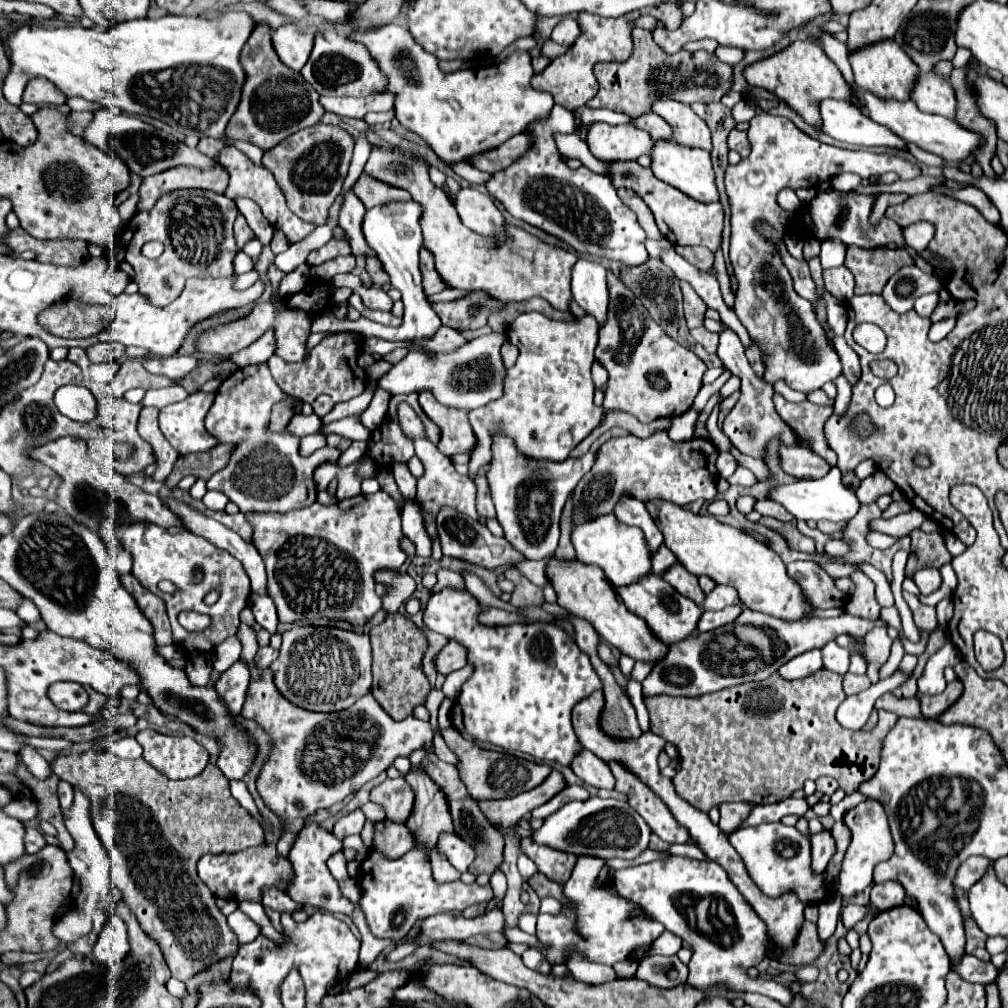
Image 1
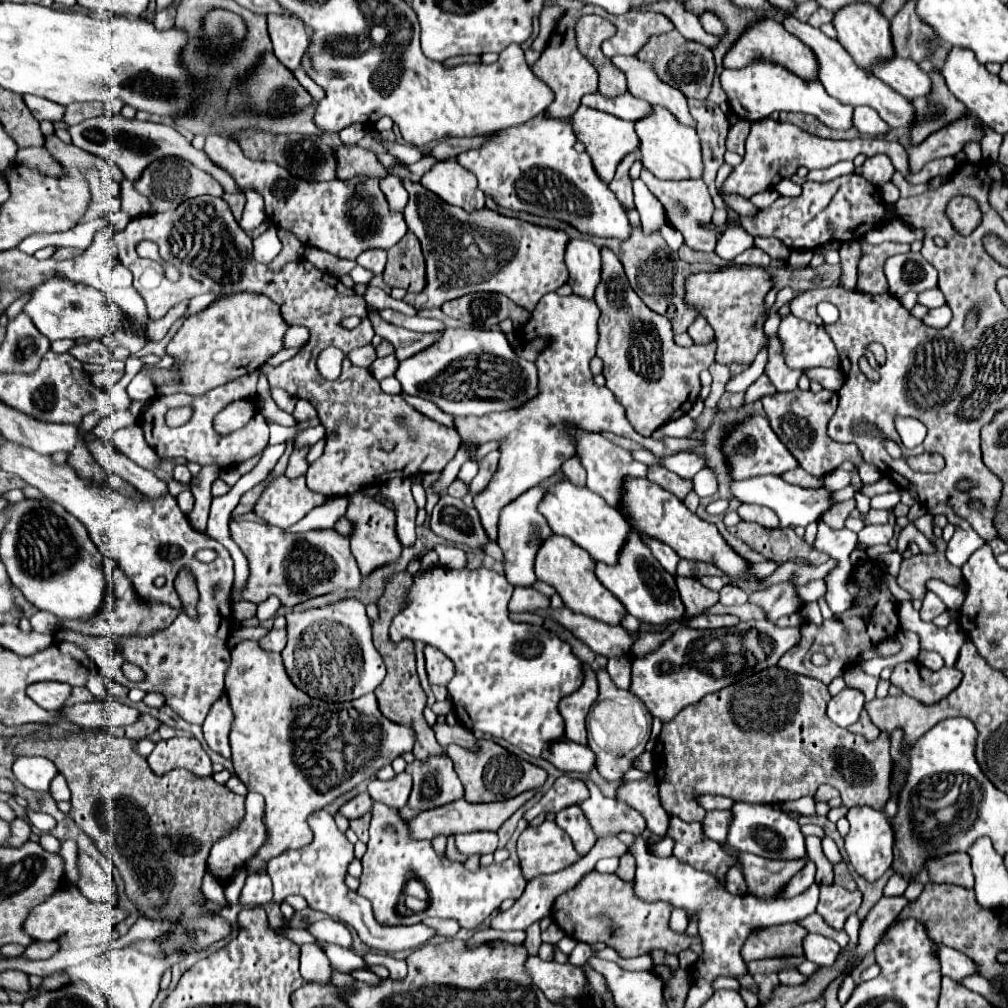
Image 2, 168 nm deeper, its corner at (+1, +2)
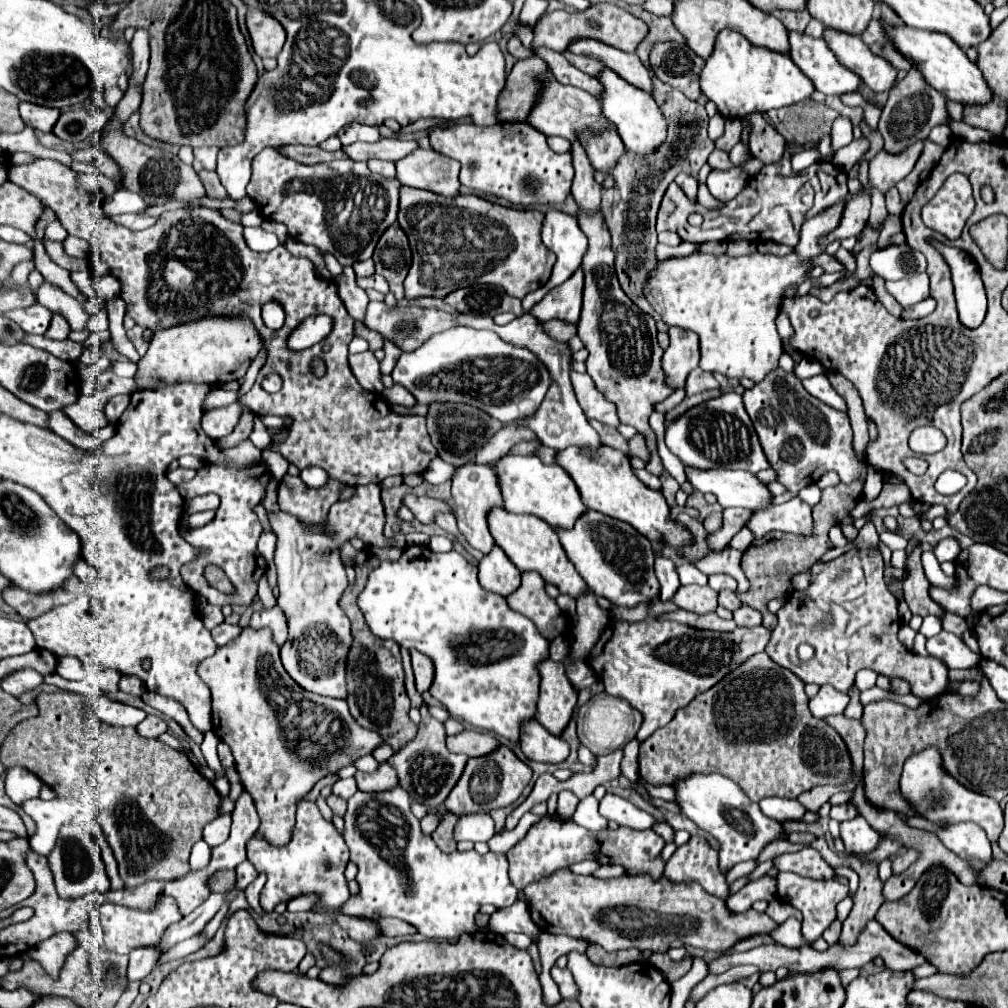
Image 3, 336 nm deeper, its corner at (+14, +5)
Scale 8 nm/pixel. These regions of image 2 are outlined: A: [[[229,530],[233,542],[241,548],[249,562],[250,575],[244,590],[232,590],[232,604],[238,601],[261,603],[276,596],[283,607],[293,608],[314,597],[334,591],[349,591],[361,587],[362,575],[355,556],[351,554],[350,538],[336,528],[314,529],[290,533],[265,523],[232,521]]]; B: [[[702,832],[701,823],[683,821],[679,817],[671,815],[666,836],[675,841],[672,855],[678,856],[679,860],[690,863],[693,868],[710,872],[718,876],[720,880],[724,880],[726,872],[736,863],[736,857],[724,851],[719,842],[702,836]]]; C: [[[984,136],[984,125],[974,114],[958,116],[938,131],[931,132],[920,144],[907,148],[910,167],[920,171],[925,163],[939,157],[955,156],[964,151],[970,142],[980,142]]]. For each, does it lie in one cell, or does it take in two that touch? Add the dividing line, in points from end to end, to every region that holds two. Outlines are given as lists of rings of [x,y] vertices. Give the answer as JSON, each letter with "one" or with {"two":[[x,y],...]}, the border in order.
{"A":"one","B":"one","C":"one"}

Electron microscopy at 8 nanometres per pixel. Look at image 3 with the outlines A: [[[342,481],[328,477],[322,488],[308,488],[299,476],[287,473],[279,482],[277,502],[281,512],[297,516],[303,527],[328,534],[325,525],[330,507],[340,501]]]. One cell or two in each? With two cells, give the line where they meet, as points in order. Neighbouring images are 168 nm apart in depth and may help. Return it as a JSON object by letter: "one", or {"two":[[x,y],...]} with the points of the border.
{"A":"one"}

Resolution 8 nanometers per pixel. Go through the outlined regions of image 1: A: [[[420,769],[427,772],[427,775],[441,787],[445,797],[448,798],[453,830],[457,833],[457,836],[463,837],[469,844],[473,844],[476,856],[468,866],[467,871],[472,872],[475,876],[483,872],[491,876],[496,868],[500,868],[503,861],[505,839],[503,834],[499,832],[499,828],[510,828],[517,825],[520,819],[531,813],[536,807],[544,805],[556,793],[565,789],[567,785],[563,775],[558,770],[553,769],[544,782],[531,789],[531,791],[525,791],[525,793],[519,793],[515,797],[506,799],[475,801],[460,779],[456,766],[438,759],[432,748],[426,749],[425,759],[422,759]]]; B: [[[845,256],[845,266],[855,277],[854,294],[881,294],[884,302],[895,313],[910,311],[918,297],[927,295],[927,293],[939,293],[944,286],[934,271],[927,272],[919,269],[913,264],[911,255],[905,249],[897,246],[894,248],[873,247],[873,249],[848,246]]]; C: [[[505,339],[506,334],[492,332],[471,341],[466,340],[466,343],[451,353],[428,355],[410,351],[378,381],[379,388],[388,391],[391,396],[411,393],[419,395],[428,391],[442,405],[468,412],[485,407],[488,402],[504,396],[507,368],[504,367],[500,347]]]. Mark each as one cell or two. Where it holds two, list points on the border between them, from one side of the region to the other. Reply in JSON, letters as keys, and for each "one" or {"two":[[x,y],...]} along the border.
{"A":{"two":[[479,801],[477,803],[479,810],[497,829]]},"B":{"two":[[912,264],[901,267],[885,283],[881,294]]},"C":"one"}

